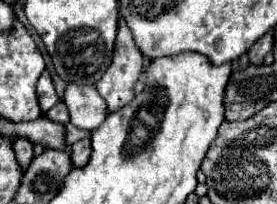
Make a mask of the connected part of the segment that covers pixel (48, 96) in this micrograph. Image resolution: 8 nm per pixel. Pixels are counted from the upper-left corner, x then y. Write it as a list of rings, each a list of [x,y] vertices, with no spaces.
[[[44,71],[38,79],[38,85],[36,85],[36,95],[38,95],[38,103],[40,103],[40,109],[42,109],[42,115],[46,115],[46,111],[50,110],[52,105],[56,105],[58,101],[58,95],[54,91],[54,85],[52,85],[52,79],[50,79],[50,73]]]

